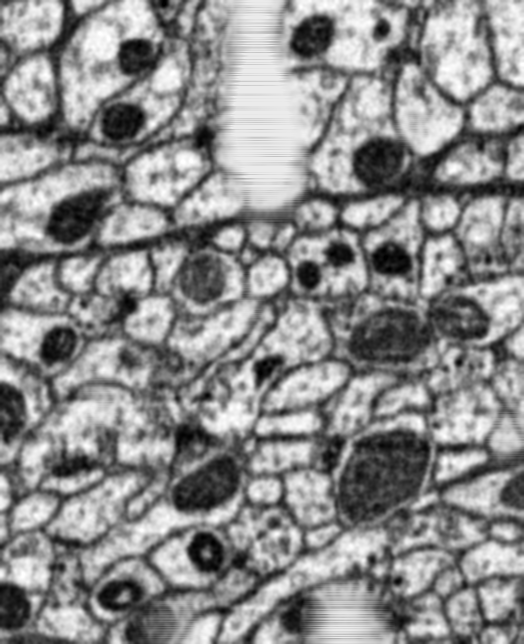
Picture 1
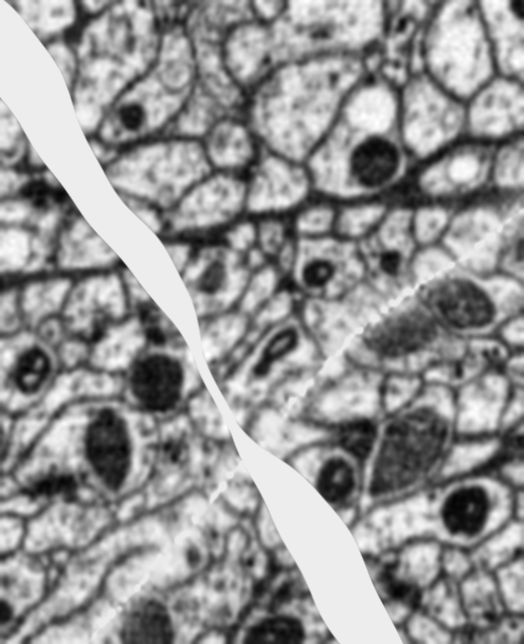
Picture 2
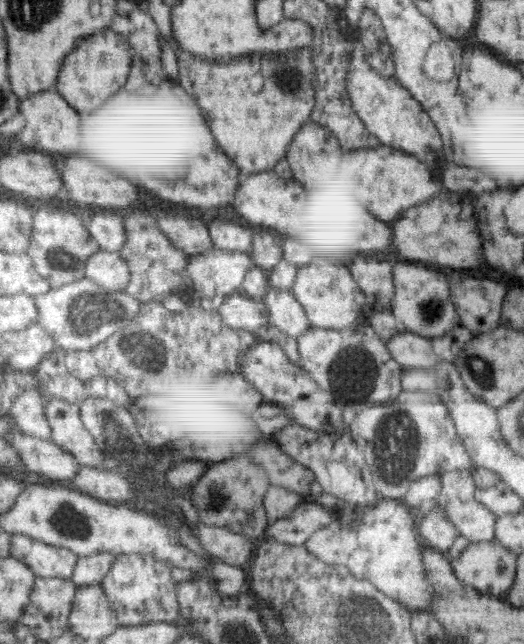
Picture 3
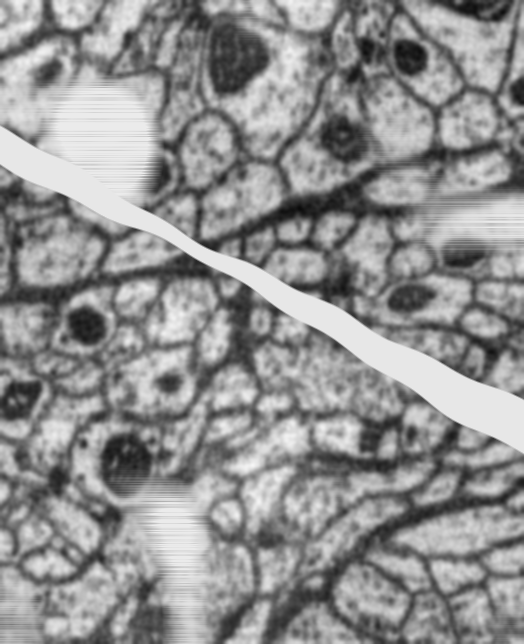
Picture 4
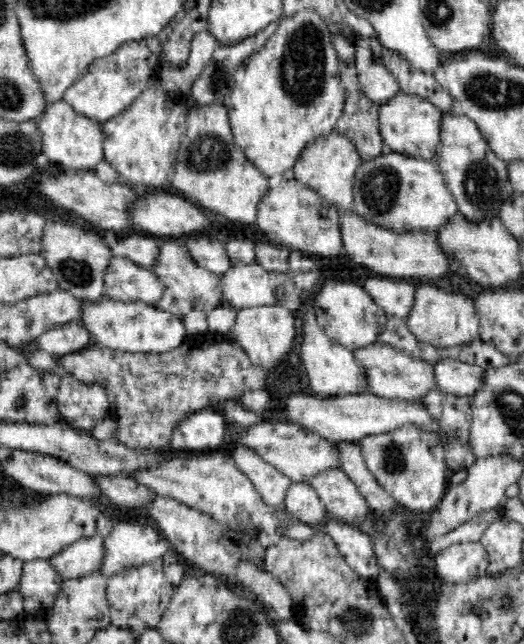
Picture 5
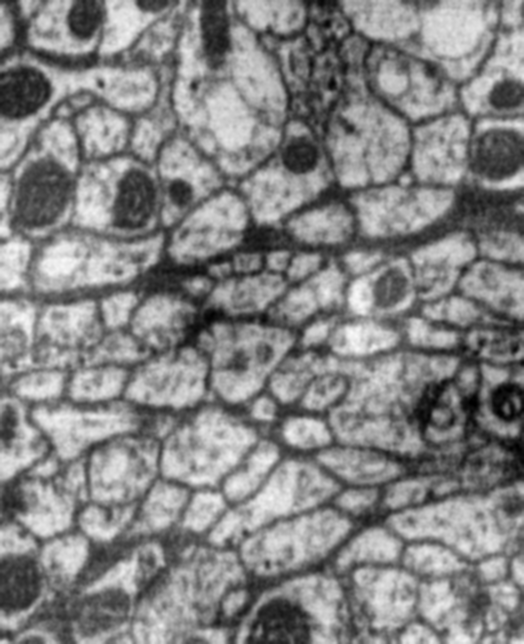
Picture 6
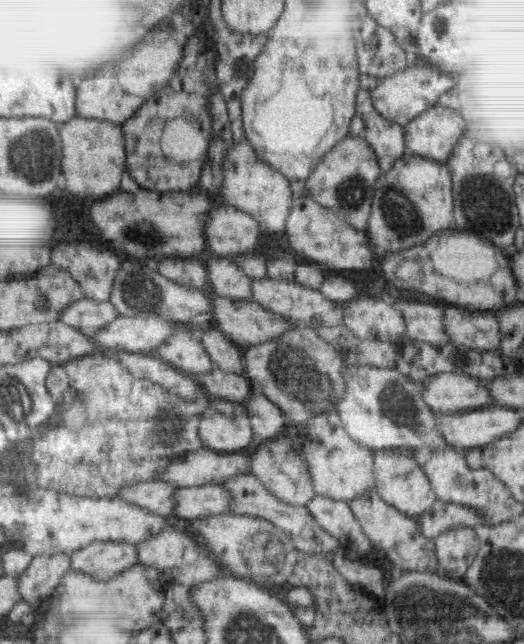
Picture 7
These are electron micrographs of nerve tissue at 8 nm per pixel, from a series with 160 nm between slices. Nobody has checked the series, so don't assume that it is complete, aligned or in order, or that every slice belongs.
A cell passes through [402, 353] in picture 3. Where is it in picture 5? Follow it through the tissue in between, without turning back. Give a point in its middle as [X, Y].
[460, 379]

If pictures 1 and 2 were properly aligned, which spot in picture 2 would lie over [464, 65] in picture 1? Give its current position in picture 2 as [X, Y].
[481, 54]

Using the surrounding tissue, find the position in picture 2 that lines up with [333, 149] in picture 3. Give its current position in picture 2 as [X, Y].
[201, 143]

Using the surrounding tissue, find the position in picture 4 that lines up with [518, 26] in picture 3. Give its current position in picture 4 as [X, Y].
[12, 12]

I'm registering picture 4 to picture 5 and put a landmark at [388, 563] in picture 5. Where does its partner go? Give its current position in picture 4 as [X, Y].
[131, 572]

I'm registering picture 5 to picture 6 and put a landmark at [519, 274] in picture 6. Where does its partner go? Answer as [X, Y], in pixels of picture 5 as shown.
[4, 274]

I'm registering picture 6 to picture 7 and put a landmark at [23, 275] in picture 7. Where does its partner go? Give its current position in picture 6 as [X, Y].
[500, 275]

